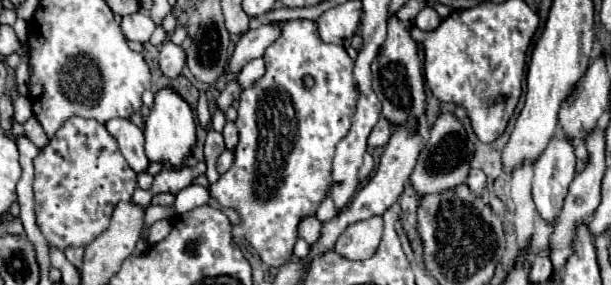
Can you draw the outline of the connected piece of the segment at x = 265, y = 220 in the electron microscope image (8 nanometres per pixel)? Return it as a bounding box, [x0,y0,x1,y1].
[209,20,357,266]

